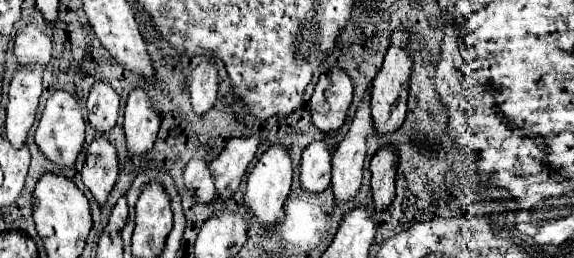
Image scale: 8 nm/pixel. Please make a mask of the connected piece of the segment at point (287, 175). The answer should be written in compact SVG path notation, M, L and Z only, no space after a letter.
M275 143L263 155L259 157L257 165L253 167L249 179L247 179L247 191L245 191L245 205L247 209L259 219L263 227L271 227L273 223L283 219L283 201L289 195L293 181L293 161L285 145Z

